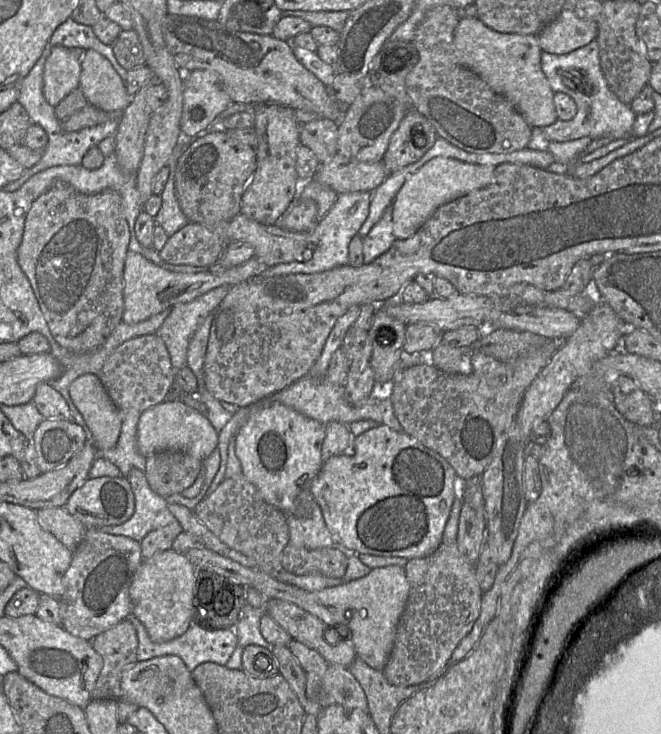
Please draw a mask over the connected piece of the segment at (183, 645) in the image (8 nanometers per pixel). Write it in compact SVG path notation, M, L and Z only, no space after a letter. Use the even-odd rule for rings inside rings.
M133 615L127 618L135 627L138 637L137 661L147 661L156 657L174 655L178 656L186 665L187 669L192 673L195 668L206 662L212 662L221 666L226 666L231 655L238 646L238 638L234 629L206 629L197 621L193 621L186 632L170 641L156 643L151 641L143 624Z

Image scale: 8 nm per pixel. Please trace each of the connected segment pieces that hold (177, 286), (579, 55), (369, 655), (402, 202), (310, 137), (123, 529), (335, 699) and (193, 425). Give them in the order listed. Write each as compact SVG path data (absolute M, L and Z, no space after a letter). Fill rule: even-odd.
M131 250L127 251L124 264L124 309L122 321L136 324L147 320L178 303L186 303L220 286L233 286L261 275L269 266L253 257L243 264L228 268L223 274L186 274L168 271Z
M596 39L567 53L553 54L541 51L540 63L552 90L566 92L575 102L575 110L568 118L557 116L552 123L541 127L549 141L566 141L582 136L620 139L631 135L635 120L634 111L629 104L620 101L609 89L600 66ZM572 73L580 73L580 76L574 76Z
M194 548L186 553L197 569L206 569L227 578L236 585L254 587L271 599L291 602L316 616L329 627L344 624L350 630L350 641L368 666L382 671L394 646L397 626L406 607L410 585L404 567L386 566L372 569L360 579L343 582L321 591L307 591L295 585L278 581L261 572L258 568L248 568L207 548Z
M435 157L426 162L403 184L392 205L393 232L396 239L412 237L441 205L488 186L494 178L495 166Z
M317 118L299 125L299 140L314 152L319 163L337 154L339 124L326 118Z
M133 468L131 472L129 473L129 476L126 477L131 485L132 491L135 496L135 511L132 515L132 517L127 520L125 523L117 526L104 526L104 527L88 527L88 528L96 528L101 532L112 534L112 535L120 535L120 536L126 536L129 537L135 541L141 542L142 539L151 531L159 529L161 527L167 526L173 522L176 522L177 519L175 516L170 512L168 509L168 503L166 502L166 499L159 494L155 493L146 478L145 472L141 471L140 469Z
M330 664L323 675L306 673L306 696L322 708L342 705L368 712L365 693L348 667Z
M166 400L144 411L137 425L138 450L146 457L164 450L175 450L203 462L217 448L218 436L207 417L180 400Z

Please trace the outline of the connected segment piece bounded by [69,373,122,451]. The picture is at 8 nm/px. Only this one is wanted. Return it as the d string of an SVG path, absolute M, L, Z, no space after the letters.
M83 374L70 385L70 397L91 431L97 451L116 446L122 426L120 410L95 374Z

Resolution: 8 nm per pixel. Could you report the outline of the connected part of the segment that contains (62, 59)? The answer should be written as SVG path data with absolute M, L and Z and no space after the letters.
M53 46L43 69L43 95L56 106L72 90L79 87L81 60L64 46Z

